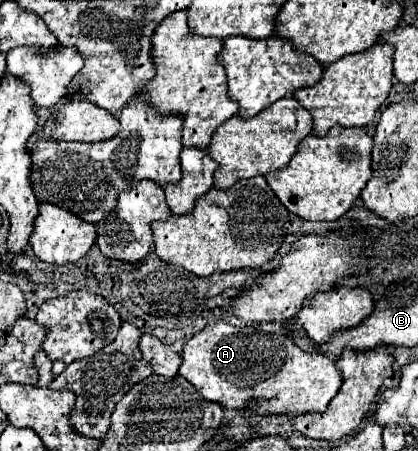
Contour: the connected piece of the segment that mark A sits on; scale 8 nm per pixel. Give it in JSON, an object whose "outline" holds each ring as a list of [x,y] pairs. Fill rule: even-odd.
{"outline":[[[214,321],[212,325],[206,325],[184,345],[182,365],[178,373],[186,381],[190,381],[206,401],[214,401],[226,409],[238,411],[242,411],[244,407],[252,407],[256,415],[298,417],[310,411],[324,411],[342,385],[342,377],[340,371],[334,367],[334,359],[318,351],[302,351],[288,339],[284,329],[278,327],[278,331],[266,333],[256,327],[234,327],[226,321]]]}

